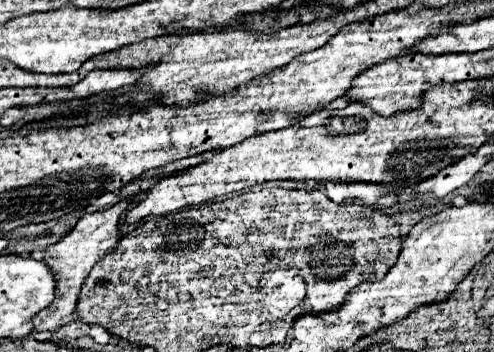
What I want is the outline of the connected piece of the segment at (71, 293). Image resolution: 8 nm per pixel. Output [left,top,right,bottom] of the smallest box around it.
[33,200,129,332]

